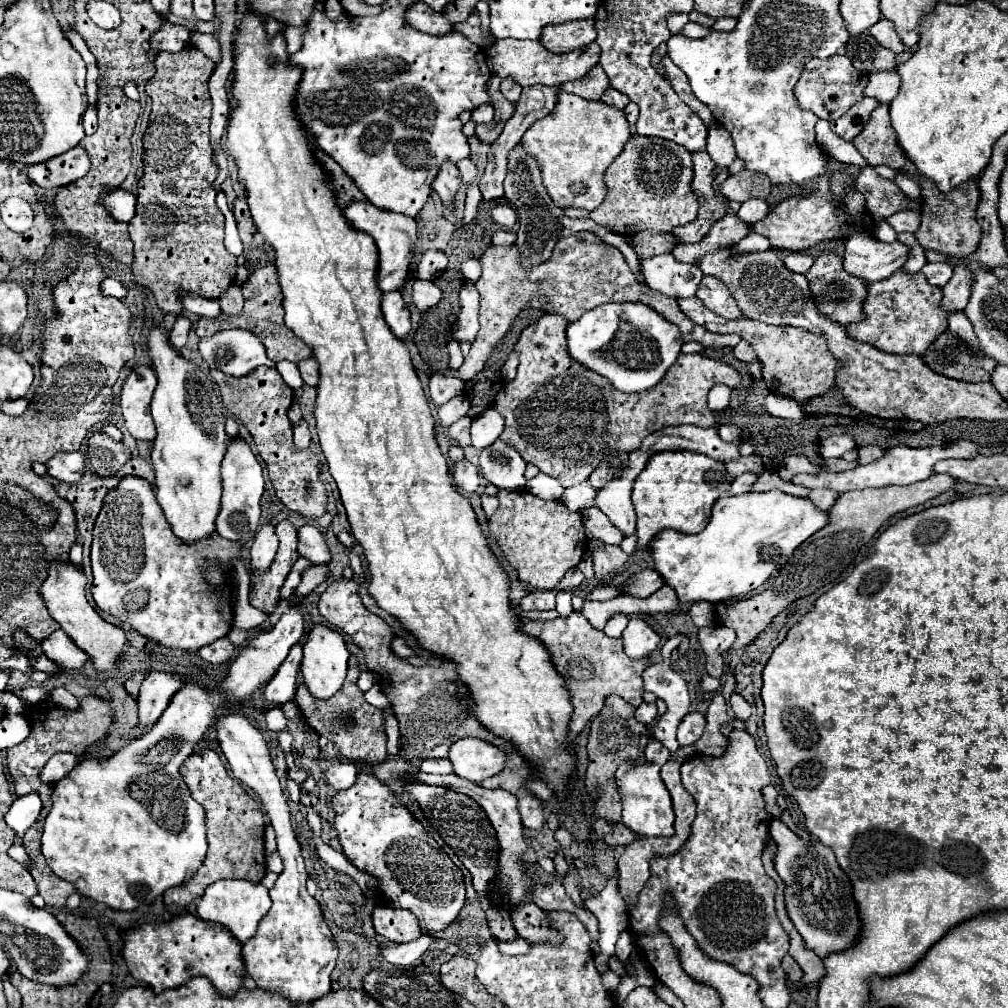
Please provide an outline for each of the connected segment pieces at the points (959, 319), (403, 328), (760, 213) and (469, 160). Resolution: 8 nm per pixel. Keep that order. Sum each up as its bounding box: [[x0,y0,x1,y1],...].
[[948,311,984,355],[382,293,412,339],[738,199,768,225],[456,157,478,187]]

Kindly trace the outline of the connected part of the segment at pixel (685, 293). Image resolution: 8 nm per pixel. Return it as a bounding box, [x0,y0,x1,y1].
[640,253,702,299]

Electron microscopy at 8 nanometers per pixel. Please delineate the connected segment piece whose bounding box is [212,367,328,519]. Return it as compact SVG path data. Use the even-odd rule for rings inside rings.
M258 367L246 377L230 377L228 373L214 369L212 377L218 383L226 409L234 413L252 433L256 449L268 467L268 477L274 485L278 499L290 511L296 511L304 517L322 517L326 513L328 495L318 479L319 459L310 448L299 451L292 447L292 423L288 419L288 409L294 401L294 391L282 381L280 373L274 367Z

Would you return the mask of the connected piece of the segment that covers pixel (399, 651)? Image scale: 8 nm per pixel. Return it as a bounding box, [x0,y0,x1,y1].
[392,637,416,657]

